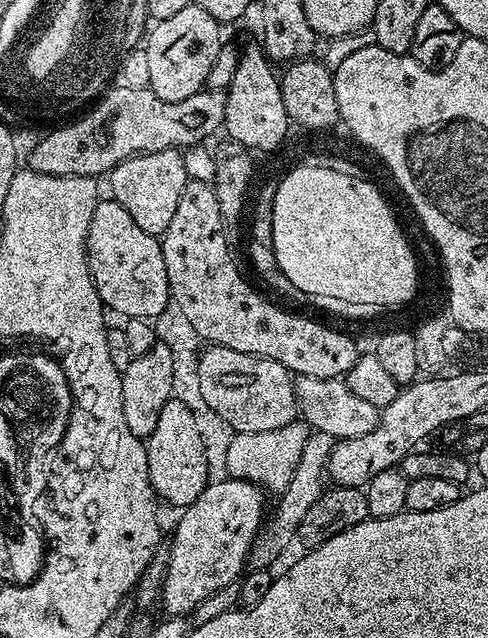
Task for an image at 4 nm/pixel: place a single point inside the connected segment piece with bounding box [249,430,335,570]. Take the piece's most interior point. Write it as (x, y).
(307, 484)

